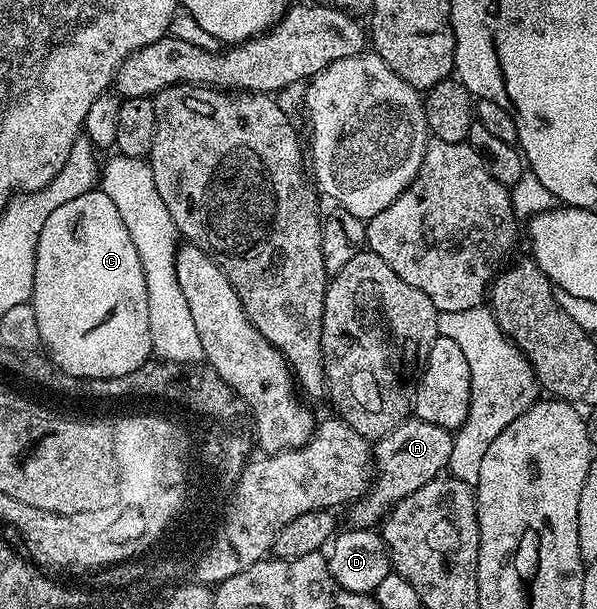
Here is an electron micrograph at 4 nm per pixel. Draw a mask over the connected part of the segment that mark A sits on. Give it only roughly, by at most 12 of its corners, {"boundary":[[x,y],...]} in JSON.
{"boundary":[[410,416],[372,447],[375,477],[348,507],[373,528],[451,460],[453,434]]}

